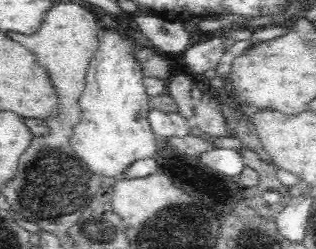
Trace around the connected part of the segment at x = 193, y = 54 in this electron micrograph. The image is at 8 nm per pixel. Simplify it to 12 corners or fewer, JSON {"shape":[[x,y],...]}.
{"shape":[[211,35],[184,51],[190,72],[216,69],[227,47]]}

